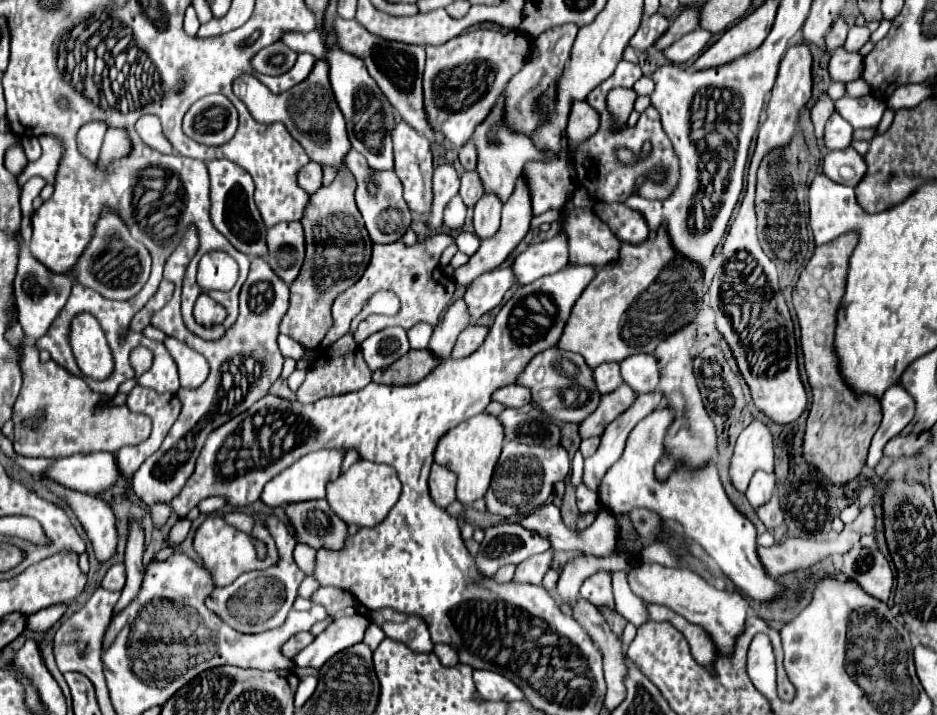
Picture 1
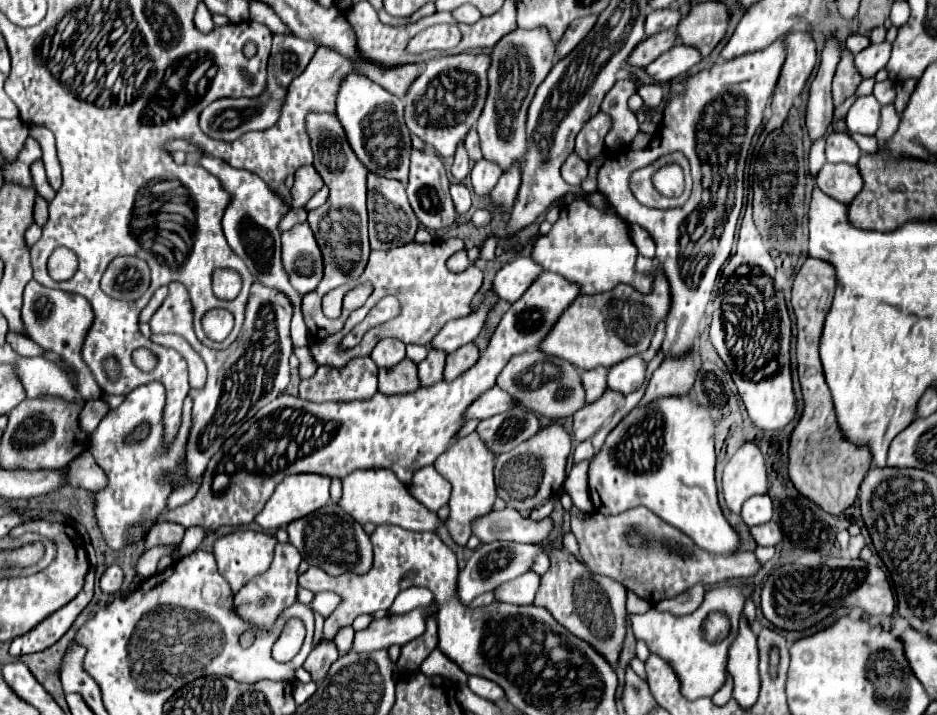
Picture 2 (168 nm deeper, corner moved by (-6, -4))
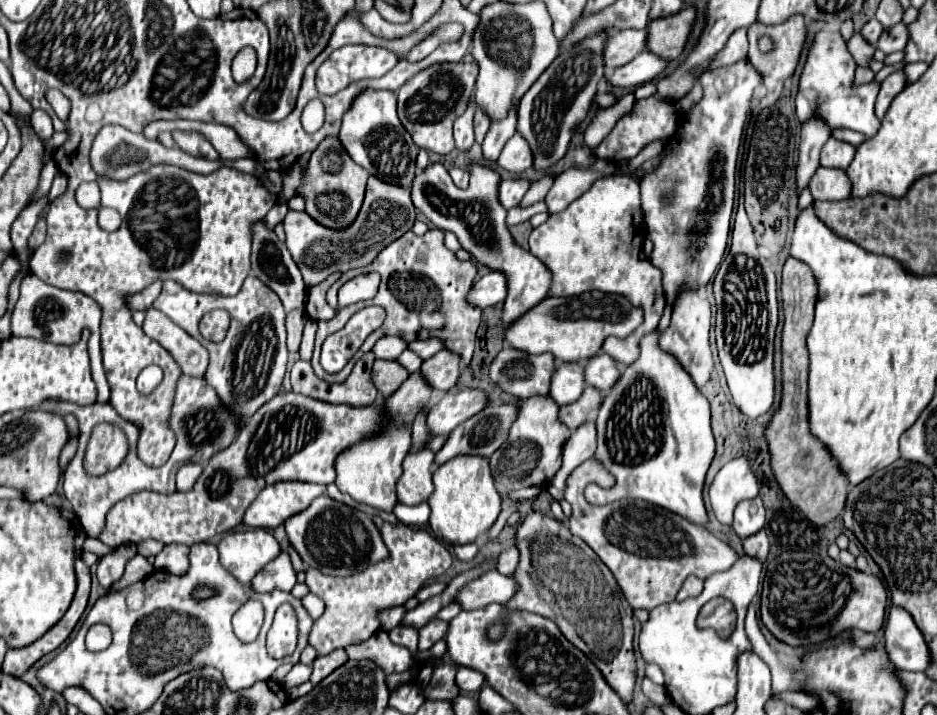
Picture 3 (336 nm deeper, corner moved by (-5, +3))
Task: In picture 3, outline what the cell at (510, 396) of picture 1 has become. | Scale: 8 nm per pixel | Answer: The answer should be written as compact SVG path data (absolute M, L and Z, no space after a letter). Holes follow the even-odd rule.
M464 389L458 393L446 393L436 405L428 409L426 425L430 435L448 435L460 423L476 415L486 405L486 393L480 389Z

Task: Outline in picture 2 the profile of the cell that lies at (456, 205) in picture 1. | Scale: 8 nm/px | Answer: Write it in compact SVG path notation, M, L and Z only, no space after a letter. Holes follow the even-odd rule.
M457 182L451 184L451 198L453 198L455 210L457 210L459 216L469 212L469 208L471 208L471 192L463 184L457 184Z

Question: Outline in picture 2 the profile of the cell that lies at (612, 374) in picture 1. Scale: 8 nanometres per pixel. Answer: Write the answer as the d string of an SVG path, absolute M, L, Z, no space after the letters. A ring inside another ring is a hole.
M599 366L595 370L583 372L583 386L587 392L587 402L595 402L599 394L607 390L607 368Z

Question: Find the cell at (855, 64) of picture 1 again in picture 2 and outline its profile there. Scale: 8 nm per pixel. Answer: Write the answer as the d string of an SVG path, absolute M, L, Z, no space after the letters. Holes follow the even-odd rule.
M883 42L883 44L871 44L865 50L861 50L853 62L855 68L859 70L861 78L873 78L881 68L885 68L885 64L889 62L889 54L891 54L891 44Z

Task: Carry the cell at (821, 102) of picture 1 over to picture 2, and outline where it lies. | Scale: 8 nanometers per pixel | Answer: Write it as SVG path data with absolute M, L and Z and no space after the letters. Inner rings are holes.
M843 56L839 66L837 66L837 72L835 72L835 78L833 78L833 88L831 88L831 94L833 94L833 102L835 102L835 108L841 106L847 98L853 96L857 84L861 82L863 78L857 74L855 66L853 66L853 56Z

